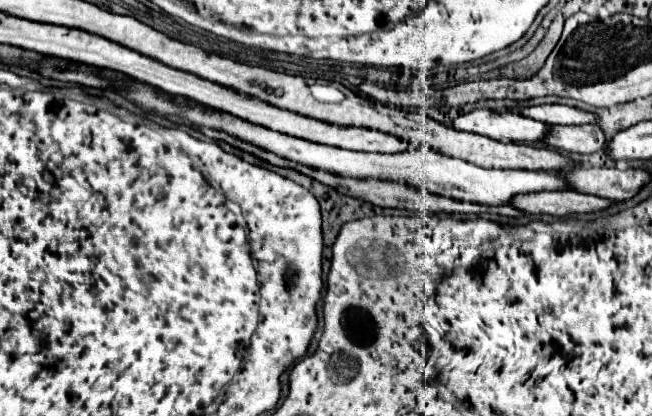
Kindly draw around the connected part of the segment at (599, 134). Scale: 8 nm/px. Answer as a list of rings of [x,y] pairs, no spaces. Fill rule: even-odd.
[[[555,126],[553,136],[547,136],[545,142],[553,148],[577,154],[593,154],[603,148],[605,134],[599,126]]]

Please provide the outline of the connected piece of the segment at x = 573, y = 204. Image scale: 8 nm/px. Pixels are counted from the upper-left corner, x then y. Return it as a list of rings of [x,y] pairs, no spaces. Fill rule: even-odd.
[[[535,192],[515,196],[511,206],[529,214],[551,214],[551,216],[571,216],[571,214],[593,214],[615,206],[607,198],[597,198],[583,192]]]

